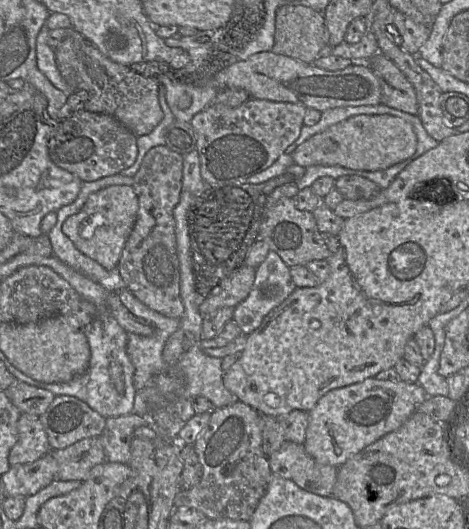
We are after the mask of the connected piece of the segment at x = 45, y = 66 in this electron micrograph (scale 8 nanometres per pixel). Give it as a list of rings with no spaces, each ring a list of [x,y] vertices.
[[[45,23],[36,39],[36,60],[38,69],[51,81],[51,83],[66,95],[74,91],[70,89],[62,77],[55,57],[55,49],[48,44],[50,29]]]

